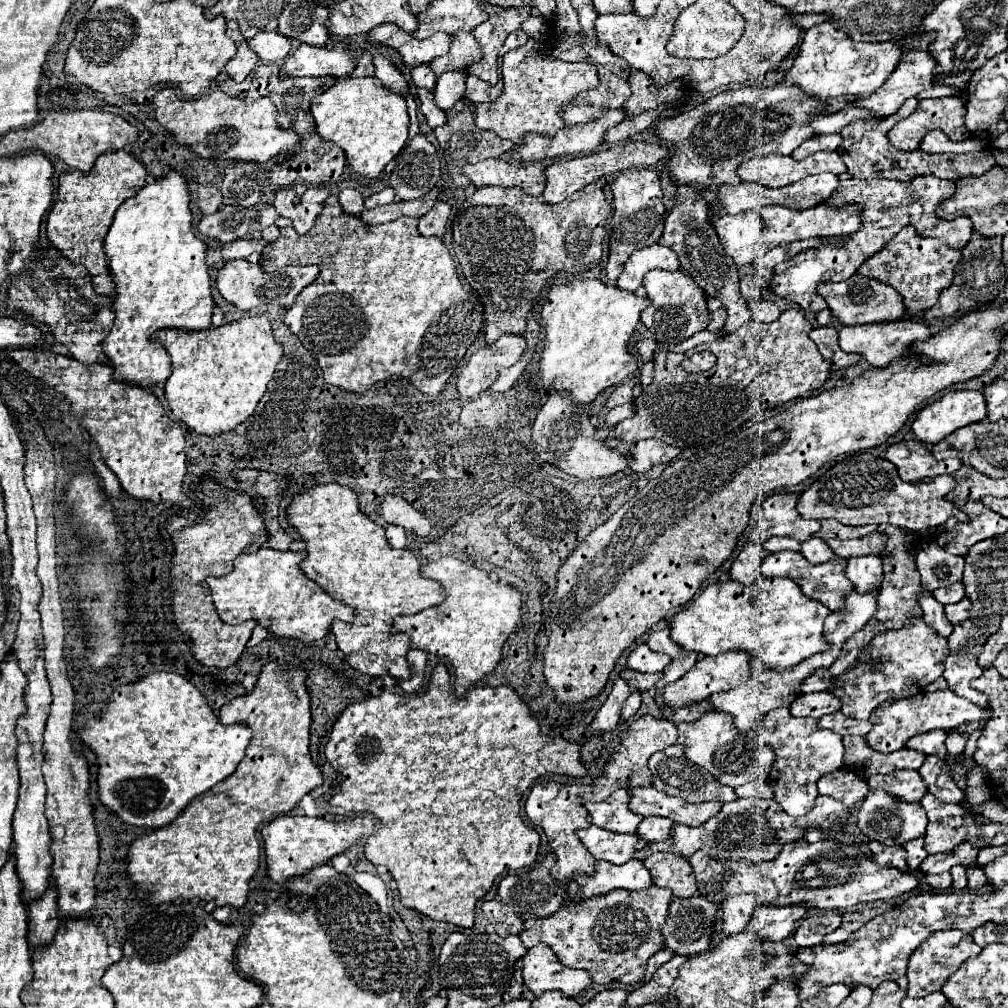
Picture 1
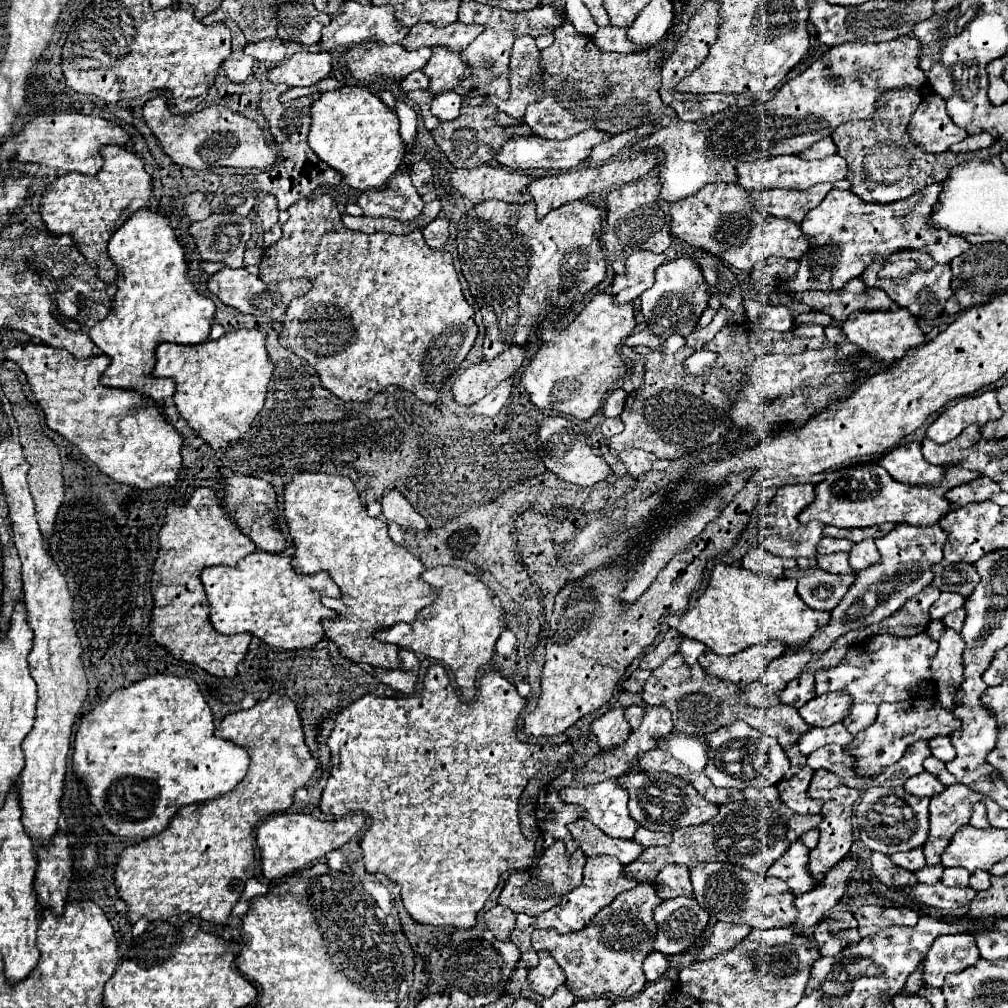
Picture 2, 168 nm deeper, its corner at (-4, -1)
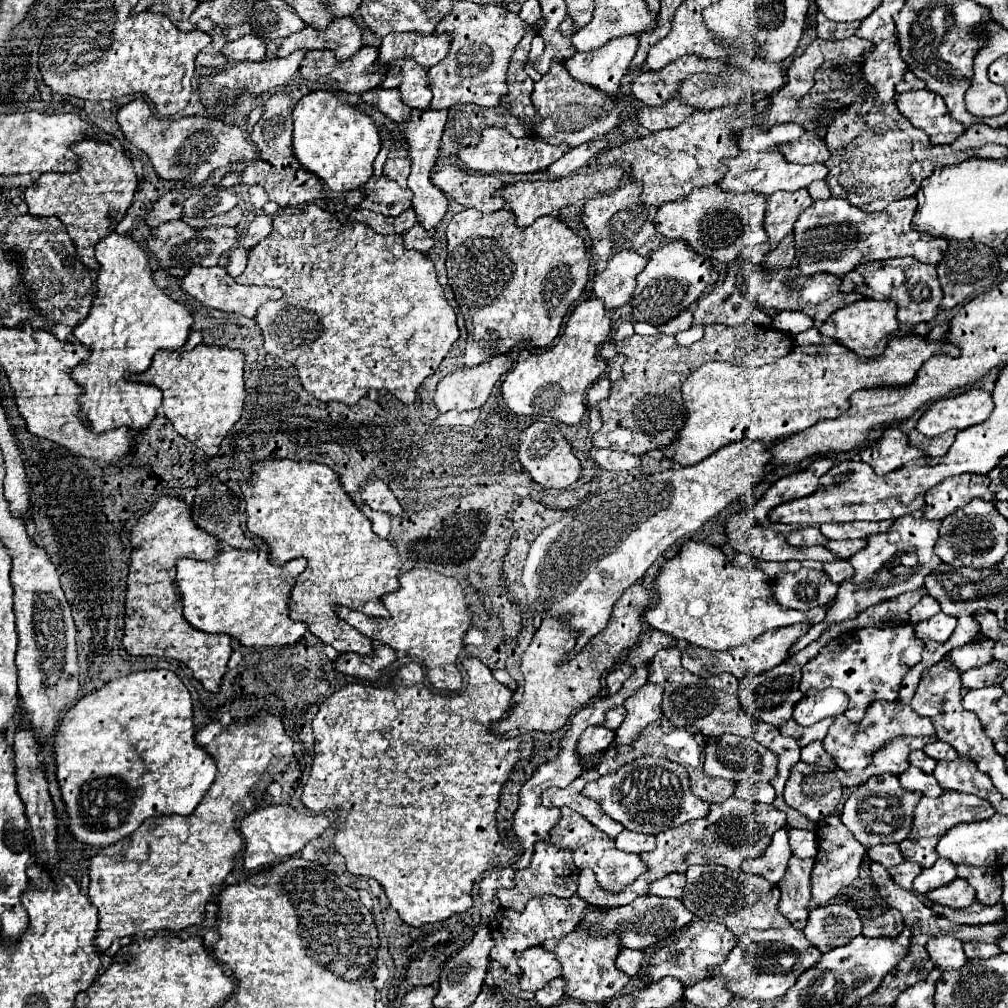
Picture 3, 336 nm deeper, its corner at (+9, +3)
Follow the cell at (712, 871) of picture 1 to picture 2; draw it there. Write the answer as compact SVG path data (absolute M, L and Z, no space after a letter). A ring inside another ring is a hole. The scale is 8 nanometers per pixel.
M700 862L690 868L690 876L694 884L694 898L712 918L718 918L720 922L744 922L752 928L766 930L784 928L796 920L794 896L788 884L778 878L754 874L740 866L722 862Z

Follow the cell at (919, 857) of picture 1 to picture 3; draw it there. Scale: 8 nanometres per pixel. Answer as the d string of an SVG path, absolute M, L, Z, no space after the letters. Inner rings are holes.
M879 844L879 846L873 846L869 850L869 858L873 862L879 862L883 864L885 868L891 868L891 866L897 866L899 862L905 862L901 850L899 850L899 844Z

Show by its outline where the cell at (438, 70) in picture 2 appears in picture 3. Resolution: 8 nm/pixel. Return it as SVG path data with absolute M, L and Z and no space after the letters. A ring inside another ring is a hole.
M401 62L401 100L413 110L427 110L431 102L431 90L427 86L427 70L419 70L415 62Z

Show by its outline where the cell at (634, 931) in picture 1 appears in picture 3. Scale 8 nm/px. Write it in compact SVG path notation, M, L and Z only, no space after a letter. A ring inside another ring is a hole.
M577 928L575 934L567 934L559 940L547 940L543 944L545 950L553 952L561 966L563 966L563 978L567 982L565 994L579 1002L607 1002L621 994L625 986L629 984L629 976L615 968L615 952L621 950L619 938L613 936L591 936L585 928Z

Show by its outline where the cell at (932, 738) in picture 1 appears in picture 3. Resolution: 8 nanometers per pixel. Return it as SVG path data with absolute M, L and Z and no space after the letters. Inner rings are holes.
M941 740L933 742L931 746L925 746L923 752L937 762L939 760L955 760L959 756L959 754L955 754L955 750L951 750L951 746L947 746L947 742L941 742Z

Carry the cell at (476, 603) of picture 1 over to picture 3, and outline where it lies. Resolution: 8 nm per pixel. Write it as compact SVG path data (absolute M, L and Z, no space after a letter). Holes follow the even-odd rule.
M415 568L399 576L399 590L383 596L383 604L391 614L387 620L371 618L349 608L337 608L337 614L361 634L419 658L425 666L427 680L437 690L459 690L461 674L455 668L455 660L463 648L463 634L471 626L471 618L467 616L465 594L459 582L439 572Z

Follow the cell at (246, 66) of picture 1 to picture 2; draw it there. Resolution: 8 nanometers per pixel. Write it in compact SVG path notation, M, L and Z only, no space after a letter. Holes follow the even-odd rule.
M224 22L230 32L232 32L232 54L224 60L222 70L224 74L232 80L232 82L244 82L254 66L254 58L244 54L244 46L246 46L246 38L240 32L240 28L234 22Z

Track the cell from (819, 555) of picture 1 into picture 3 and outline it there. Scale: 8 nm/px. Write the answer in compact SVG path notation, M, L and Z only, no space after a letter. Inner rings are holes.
M847 560L827 562L827 564L823 564L823 570L829 574L831 582L837 582L837 584L841 584L841 582L845 582L845 580L855 576L855 570L853 570L853 566Z

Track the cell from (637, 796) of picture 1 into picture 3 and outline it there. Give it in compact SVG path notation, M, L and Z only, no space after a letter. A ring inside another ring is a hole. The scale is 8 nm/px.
M645 756L641 760L629 762L607 776L601 776L599 780L589 782L581 794L599 802L603 812L621 822L627 830L641 834L659 834L709 814L709 802L697 798L691 792L687 770L681 764L669 762L667 758Z

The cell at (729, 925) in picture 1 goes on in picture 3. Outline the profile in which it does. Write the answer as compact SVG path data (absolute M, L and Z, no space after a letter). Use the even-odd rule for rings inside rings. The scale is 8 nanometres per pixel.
M691 922L683 936L671 940L669 944L661 946L649 960L647 960L647 974L641 978L641 982L647 986L651 982L659 982L665 976L677 978L683 986L693 986L695 982L707 978L711 970L725 962L727 954L735 948L737 936L731 934L723 924L719 922Z

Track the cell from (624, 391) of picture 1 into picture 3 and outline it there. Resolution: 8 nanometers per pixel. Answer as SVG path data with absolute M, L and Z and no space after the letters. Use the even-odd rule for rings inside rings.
M605 376L605 378L599 378L597 382L593 382L587 390L587 402L591 406L597 406L599 400L605 400L609 396L609 390L611 390L611 380Z

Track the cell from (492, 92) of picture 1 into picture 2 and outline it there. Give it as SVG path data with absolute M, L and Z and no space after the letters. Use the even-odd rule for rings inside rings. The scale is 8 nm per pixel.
M530 36L516 38L509 64L510 98L504 102L496 96L488 96L488 100L514 118L524 116L528 102L540 96L540 92L528 90L528 78L538 74L540 74L540 50L536 48L534 38Z

